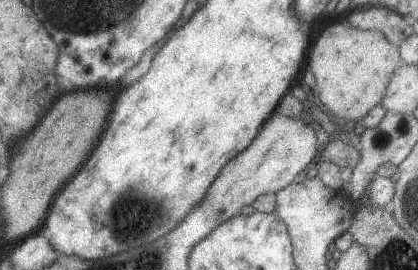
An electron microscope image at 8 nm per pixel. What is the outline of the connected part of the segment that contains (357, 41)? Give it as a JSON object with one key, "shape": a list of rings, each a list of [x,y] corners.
{"shape":[[[346,19],[330,23],[312,43],[308,68],[316,79],[315,101],[331,117],[358,122],[370,109],[381,103],[393,73],[402,62],[399,46],[395,46],[378,30],[363,30]]]}

